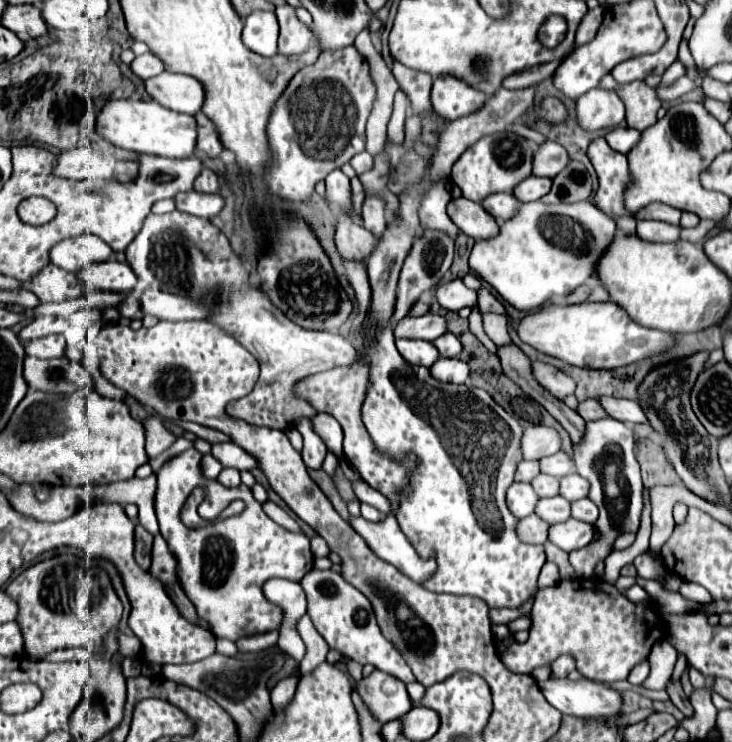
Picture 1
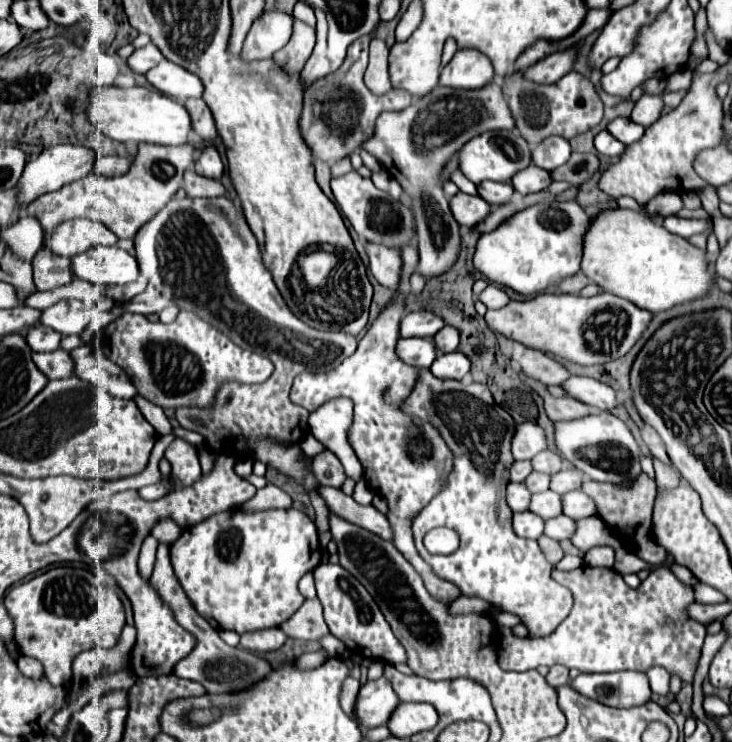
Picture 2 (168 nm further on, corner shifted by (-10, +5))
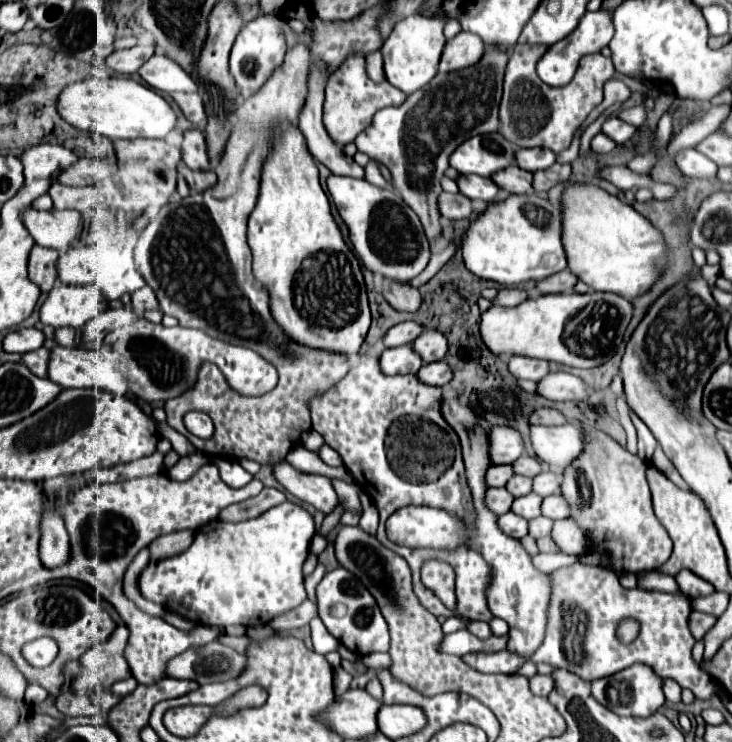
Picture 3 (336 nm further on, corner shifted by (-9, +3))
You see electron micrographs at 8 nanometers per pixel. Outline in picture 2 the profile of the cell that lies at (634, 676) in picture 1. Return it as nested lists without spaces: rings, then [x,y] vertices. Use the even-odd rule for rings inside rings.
[[[653,667],[651,671],[647,671],[647,677],[649,677],[653,693],[657,693],[657,695],[667,695],[669,693],[671,675],[663,667]]]

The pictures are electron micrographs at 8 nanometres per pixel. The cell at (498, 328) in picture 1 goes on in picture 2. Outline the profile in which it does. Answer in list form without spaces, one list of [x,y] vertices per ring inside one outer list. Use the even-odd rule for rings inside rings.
[[[521,343],[513,345],[513,361],[519,365],[519,369],[527,377],[537,379],[543,385],[561,385],[563,381],[567,381],[571,377],[569,371],[561,363],[557,363],[549,355],[529,349]]]

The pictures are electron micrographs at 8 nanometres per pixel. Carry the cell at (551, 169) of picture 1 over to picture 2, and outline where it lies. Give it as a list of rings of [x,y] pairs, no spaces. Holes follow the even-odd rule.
[[[547,137],[531,151],[531,161],[545,171],[553,171],[563,163],[567,163],[569,155],[571,147],[563,137]]]

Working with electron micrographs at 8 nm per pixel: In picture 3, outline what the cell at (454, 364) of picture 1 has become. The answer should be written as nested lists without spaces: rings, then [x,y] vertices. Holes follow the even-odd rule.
[[[444,359],[428,363],[428,365],[422,367],[422,371],[418,371],[418,379],[422,383],[426,383],[426,385],[438,385],[438,387],[442,387],[442,385],[450,383],[452,377],[454,377],[452,367],[448,363],[444,363]]]

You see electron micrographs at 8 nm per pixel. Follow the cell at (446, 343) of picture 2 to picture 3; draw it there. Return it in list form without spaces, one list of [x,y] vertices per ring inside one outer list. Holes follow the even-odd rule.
[[[424,329],[422,335],[414,341],[414,347],[418,349],[418,355],[422,355],[424,363],[432,363],[444,359],[448,351],[448,339],[440,331]]]

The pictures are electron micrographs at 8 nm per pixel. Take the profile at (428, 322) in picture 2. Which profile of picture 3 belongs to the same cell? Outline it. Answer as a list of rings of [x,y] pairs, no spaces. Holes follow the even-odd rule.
[[[404,321],[394,325],[386,335],[384,335],[384,345],[386,347],[398,347],[398,345],[410,345],[414,343],[414,339],[424,331],[424,327],[420,323],[414,321]]]

